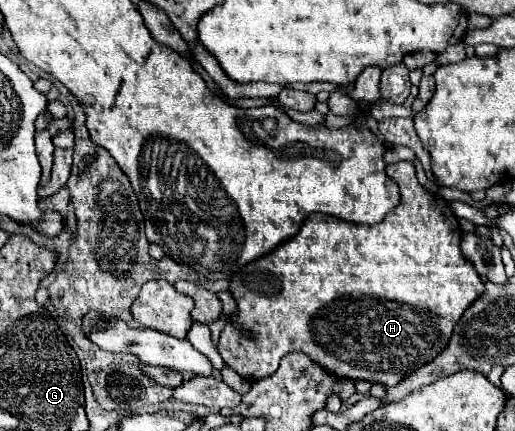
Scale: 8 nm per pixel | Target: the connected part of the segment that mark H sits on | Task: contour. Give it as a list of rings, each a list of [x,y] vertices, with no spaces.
[[[401,160],[395,164],[387,166],[387,176],[391,180],[397,182],[399,190],[401,190],[401,202],[399,206],[395,206],[391,212],[387,212],[387,216],[373,226],[367,224],[355,224],[355,222],[347,222],[335,216],[327,216],[327,214],[309,214],[299,232],[285,240],[283,244],[279,244],[275,250],[271,250],[269,254],[261,256],[255,262],[245,264],[243,268],[239,268],[237,272],[231,274],[229,278],[229,290],[237,302],[237,312],[233,312],[227,320],[225,320],[225,328],[219,336],[219,344],[217,350],[223,358],[223,362],[233,368],[237,374],[241,374],[247,380],[259,380],[265,378],[269,374],[273,374],[279,368],[279,360],[285,354],[291,352],[305,352],[315,364],[319,364],[321,368],[325,368],[329,374],[337,376],[337,378],[345,378],[345,380],[367,380],[373,384],[383,384],[383,386],[395,386],[397,382],[401,382],[405,376],[409,376],[409,372],[415,372],[417,368],[421,368],[423,364],[427,364],[429,360],[433,360],[449,342],[449,336],[453,332],[453,326],[457,324],[457,320],[461,318],[461,314],[465,312],[465,308],[477,300],[477,296],[481,296],[483,282],[479,278],[479,274],[475,272],[473,264],[469,260],[465,260],[465,256],[461,254],[459,248],[459,240],[461,240],[461,228],[457,222],[457,216],[453,214],[453,210],[449,208],[447,200],[441,198],[439,194],[429,194],[415,176],[415,166],[409,160]]]

